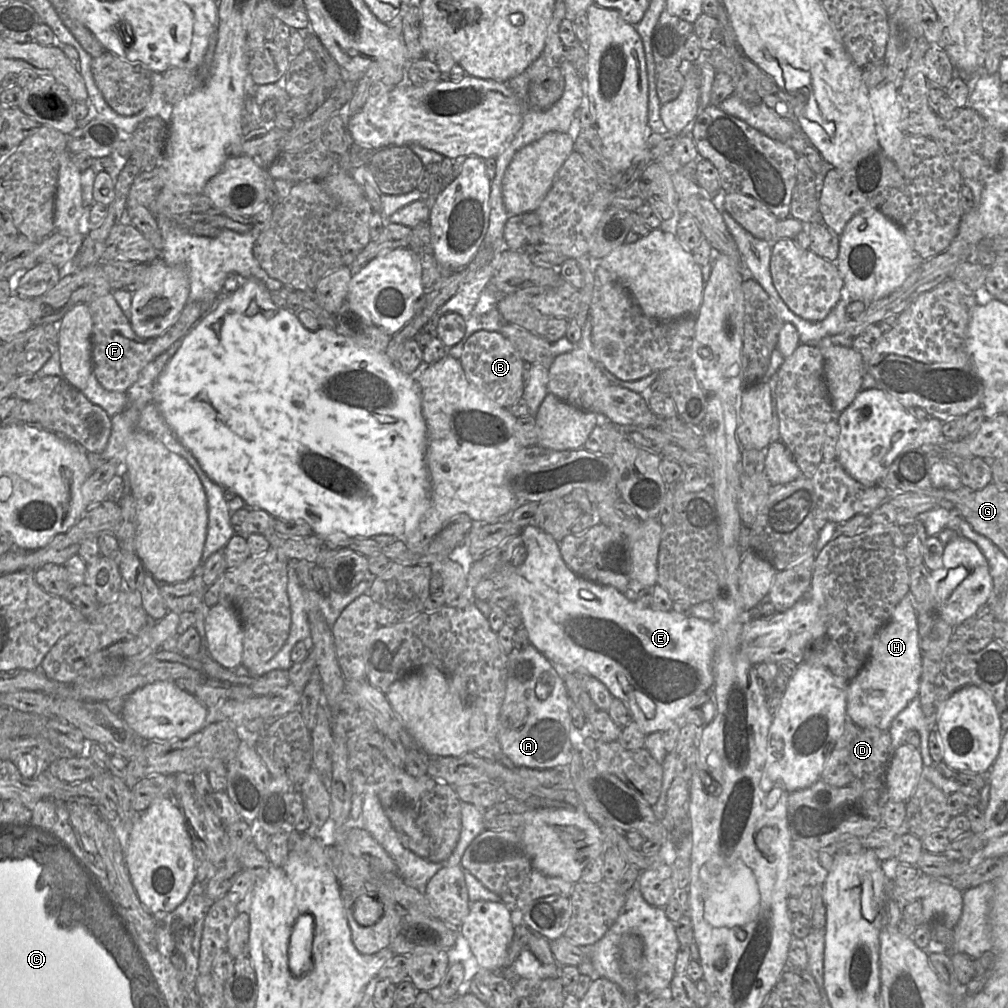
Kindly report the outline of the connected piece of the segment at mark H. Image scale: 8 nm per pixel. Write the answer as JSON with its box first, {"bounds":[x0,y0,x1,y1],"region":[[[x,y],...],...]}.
{"bounds":[847,594,921,730],"region":[[[908,594],[896,605],[890,620],[875,637],[862,670],[847,686],[847,718],[859,728],[888,730],[893,719],[918,695],[921,672],[918,623]]]}

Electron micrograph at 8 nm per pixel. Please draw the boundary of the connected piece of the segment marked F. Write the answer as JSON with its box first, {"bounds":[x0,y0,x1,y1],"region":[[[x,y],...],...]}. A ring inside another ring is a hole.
{"bounds":[87,292,210,392],"region":[[[111,292],[94,298],[87,305],[92,318],[92,373],[106,390],[113,392],[126,392],[149,362],[176,342],[182,341],[210,309],[210,305],[204,303],[189,303],[178,321],[163,334],[154,338],[141,338],[132,329],[129,319]]]}

